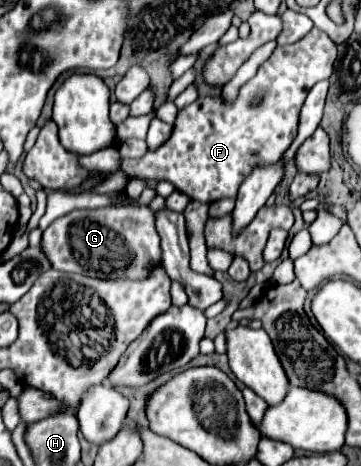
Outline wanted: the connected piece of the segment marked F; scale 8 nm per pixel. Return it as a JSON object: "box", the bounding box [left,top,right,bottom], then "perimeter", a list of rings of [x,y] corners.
{"box":[122,27,336,205],"perimeter":[[[314,27],[304,39],[292,45],[276,47],[270,59],[260,65],[256,77],[252,77],[246,85],[240,87],[240,95],[232,105],[226,105],[220,97],[202,97],[178,111],[172,137],[156,151],[148,151],[142,159],[124,159],[122,171],[126,173],[126,177],[148,177],[156,181],[166,179],[174,183],[176,189],[188,195],[192,201],[200,201],[206,205],[216,203],[220,199],[236,199],[238,185],[242,185],[242,179],[246,179],[254,167],[274,165],[274,161],[280,161],[284,151],[292,145],[298,133],[298,115],[304,105],[304,99],[318,81],[328,79],[332,75],[334,61],[336,43],[330,41],[326,33]]]}

